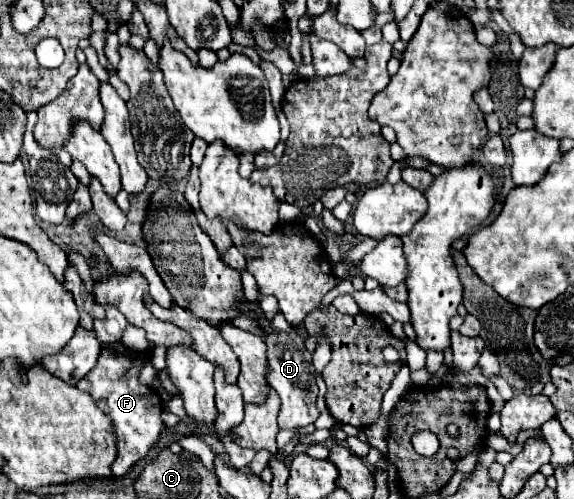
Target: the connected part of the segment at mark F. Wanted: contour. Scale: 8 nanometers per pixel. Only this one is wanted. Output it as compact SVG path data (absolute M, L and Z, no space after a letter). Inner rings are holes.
M122 341L106 343L106 345L102 345L102 351L100 351L94 371L90 371L90 375L86 375L78 383L80 389L88 391L94 397L98 409L102 409L104 415L108 415L112 419L116 447L118 447L116 461L112 463L112 473L118 477L126 475L130 471L130 467L136 465L148 453L148 449L158 441L158 435L164 429L164 423L160 419L162 399L156 395L154 389L150 389L138 381L138 375L144 369L144 365L148 363L148 359L150 359L150 355L134 351L134 349L126 347ZM122 357L132 357L134 361L122 361Z

